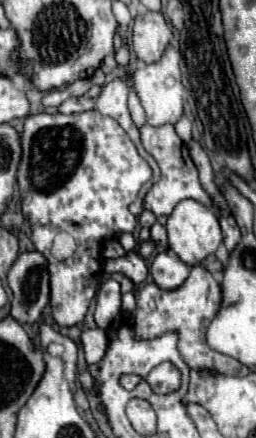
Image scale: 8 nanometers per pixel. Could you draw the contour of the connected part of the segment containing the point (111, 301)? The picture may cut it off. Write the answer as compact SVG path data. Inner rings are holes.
M107 280L99 286L99 292L95 296L95 320L101 328L107 328L113 318L117 316L119 312L119 306L121 306L121 288L119 288L119 282L115 280Z

